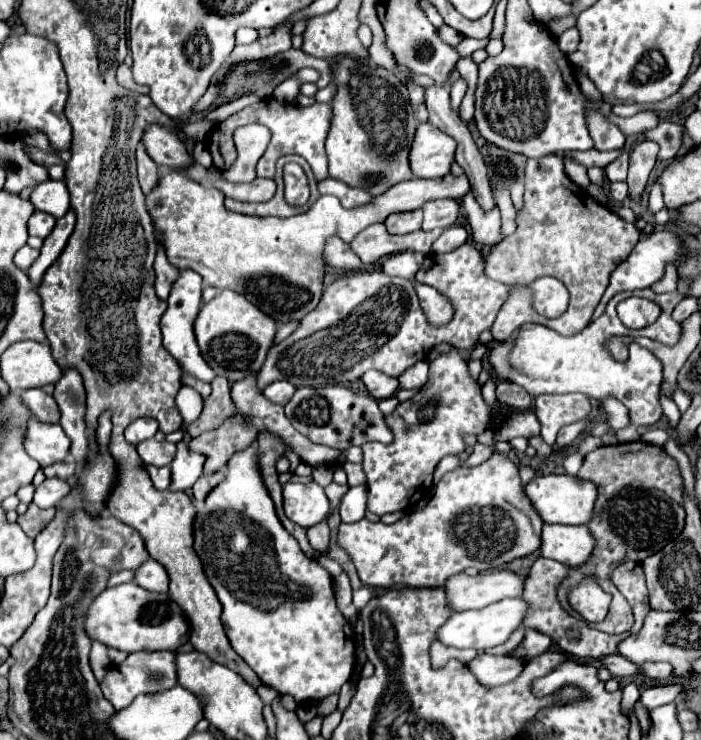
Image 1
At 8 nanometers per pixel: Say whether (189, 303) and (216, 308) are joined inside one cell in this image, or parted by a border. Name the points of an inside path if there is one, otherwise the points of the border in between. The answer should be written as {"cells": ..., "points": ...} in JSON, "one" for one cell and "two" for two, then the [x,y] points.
{"cells":"two","points":[[202,304],[201,310],[194,322],[196,342],[208,366],[211,366],[218,376]]}

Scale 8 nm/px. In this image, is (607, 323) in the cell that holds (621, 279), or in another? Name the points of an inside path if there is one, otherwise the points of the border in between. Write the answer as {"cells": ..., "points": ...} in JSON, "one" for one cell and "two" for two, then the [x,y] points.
{"cells":"two","points":[[592,320],[603,314],[606,304],[616,294],[623,291],[629,292],[651,288]]}

